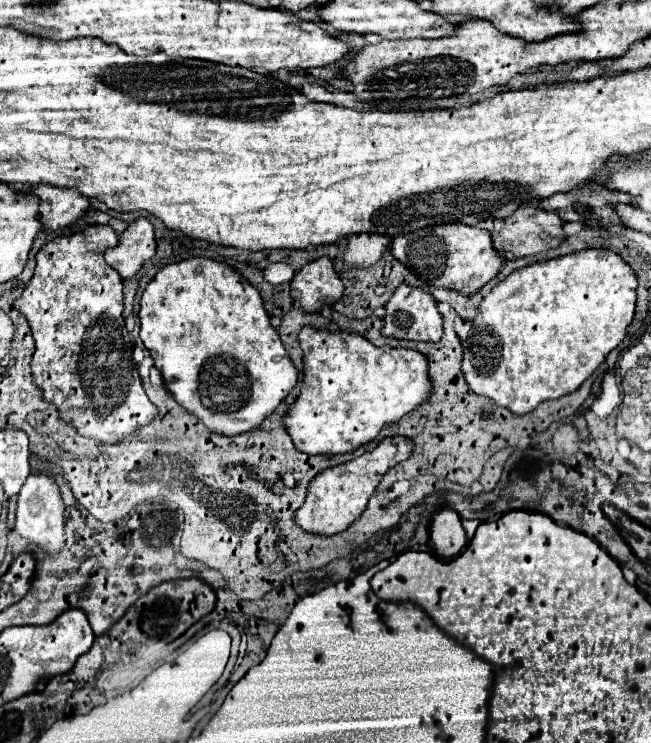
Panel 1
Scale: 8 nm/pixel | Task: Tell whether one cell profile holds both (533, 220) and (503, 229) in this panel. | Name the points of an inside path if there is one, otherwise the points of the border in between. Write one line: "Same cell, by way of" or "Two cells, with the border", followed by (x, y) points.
Same cell, by way of (518, 232)

